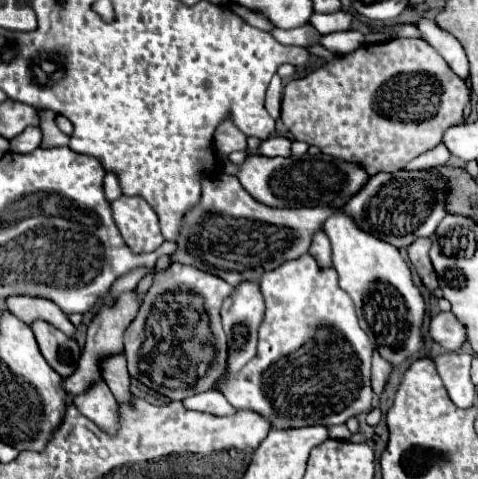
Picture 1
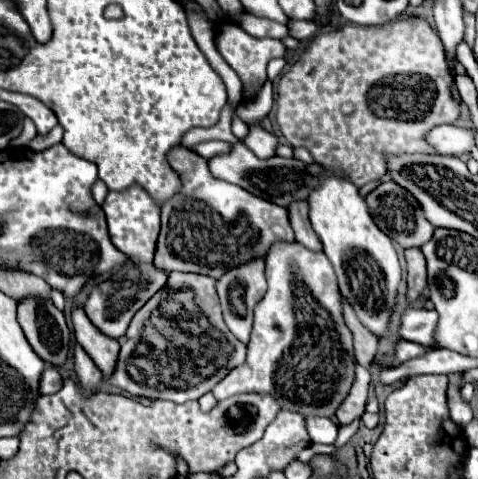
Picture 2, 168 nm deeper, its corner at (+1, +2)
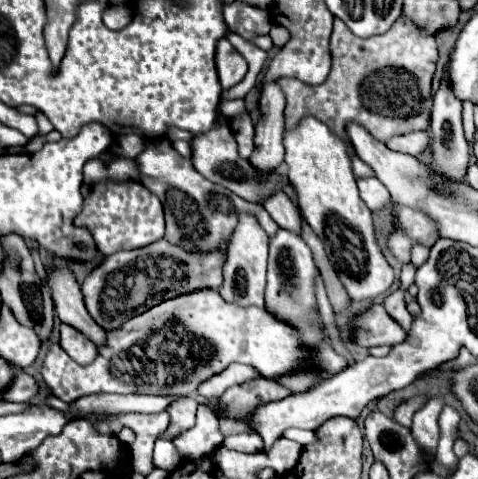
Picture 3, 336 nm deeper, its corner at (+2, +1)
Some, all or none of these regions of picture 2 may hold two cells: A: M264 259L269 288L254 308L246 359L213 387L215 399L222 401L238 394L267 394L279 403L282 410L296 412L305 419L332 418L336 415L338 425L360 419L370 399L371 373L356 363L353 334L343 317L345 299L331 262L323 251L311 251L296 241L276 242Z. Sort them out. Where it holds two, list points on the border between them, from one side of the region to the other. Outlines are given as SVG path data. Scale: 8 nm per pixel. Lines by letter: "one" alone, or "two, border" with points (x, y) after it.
A: two, border (357, 365), (354, 370), (355, 375), (352, 385), (346, 398), (335, 412), (336, 414)

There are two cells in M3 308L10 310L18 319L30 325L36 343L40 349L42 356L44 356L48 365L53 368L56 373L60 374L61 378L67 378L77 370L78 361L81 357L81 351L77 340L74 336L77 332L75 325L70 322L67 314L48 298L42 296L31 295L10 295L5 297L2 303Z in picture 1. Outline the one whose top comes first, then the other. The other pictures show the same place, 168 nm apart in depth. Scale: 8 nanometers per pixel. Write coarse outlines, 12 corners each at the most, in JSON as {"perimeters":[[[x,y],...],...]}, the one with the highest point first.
{"perimeters":[[[5,297],[2,306],[28,325],[44,320],[69,336],[77,328],[48,298]],[[44,320],[30,329],[42,356],[61,378],[77,370],[73,336]]]}

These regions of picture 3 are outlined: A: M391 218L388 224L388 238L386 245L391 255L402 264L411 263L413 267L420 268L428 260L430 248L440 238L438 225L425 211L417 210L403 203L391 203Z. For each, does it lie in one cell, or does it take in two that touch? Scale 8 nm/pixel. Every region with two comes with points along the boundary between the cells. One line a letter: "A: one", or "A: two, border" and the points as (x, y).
A: two, border (429, 248), (417, 243), (410, 250), (411, 262)

